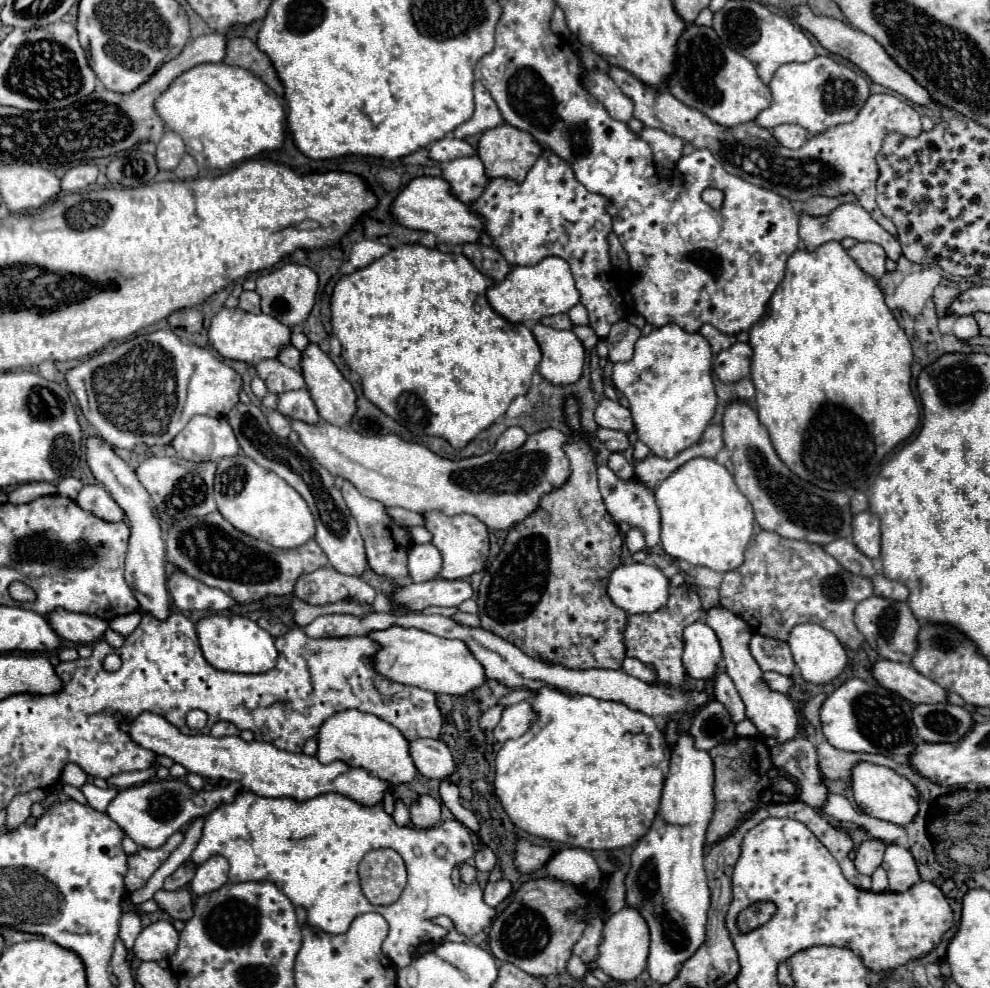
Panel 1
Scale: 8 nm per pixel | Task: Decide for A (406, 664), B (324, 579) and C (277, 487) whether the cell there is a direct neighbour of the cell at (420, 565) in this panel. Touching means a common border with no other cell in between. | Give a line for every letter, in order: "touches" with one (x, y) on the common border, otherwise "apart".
A: apart
B: apart
C: apart

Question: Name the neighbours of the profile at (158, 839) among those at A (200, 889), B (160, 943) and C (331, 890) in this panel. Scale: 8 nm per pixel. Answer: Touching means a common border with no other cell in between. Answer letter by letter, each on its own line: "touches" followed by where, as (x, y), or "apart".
A: apart
B: apart
C: touches (224, 802)

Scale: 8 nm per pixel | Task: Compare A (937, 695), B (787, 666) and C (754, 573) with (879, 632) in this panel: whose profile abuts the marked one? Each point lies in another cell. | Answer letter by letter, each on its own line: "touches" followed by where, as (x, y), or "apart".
A: touches (895, 661)
B: apart
C: touches (853, 617)

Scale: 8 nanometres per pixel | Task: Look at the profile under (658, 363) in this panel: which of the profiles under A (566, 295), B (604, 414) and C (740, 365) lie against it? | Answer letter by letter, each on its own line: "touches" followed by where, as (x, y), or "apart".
A: apart
B: touches (632, 417)
C: touches (712, 364)

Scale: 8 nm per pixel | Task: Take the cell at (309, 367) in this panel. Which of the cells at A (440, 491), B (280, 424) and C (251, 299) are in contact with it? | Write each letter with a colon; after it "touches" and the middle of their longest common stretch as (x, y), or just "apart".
A: touches (335, 425)
B: apart
C: apart

